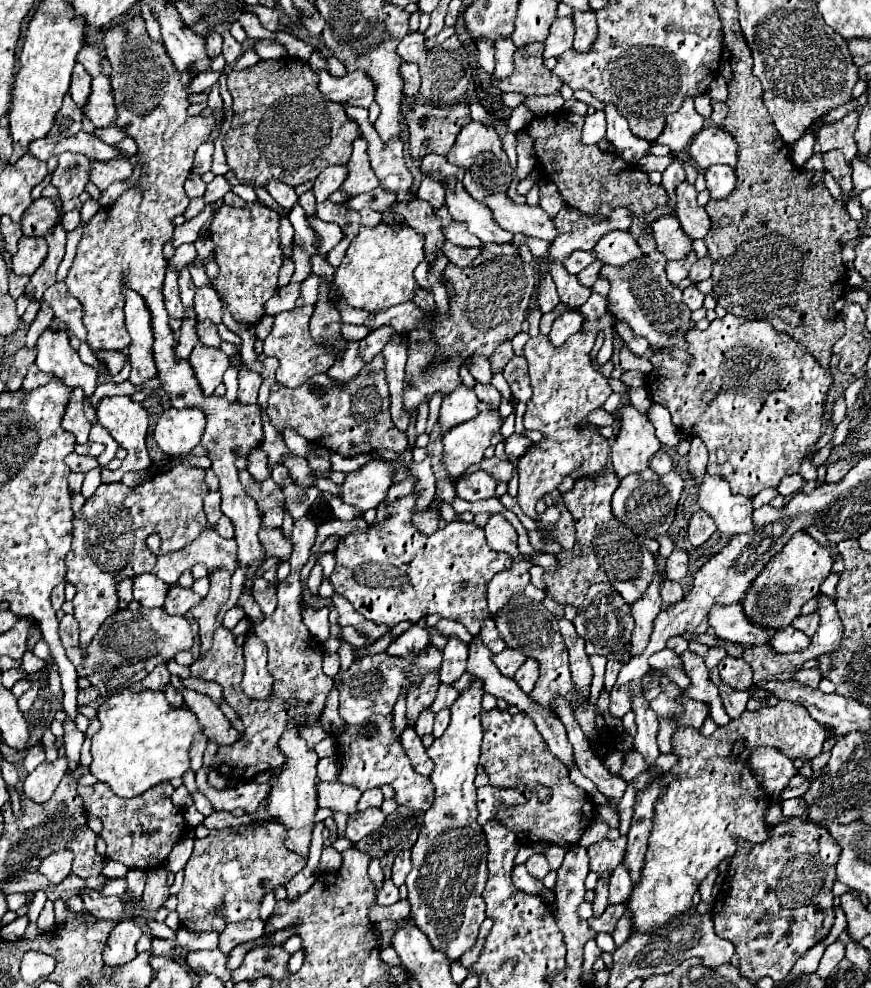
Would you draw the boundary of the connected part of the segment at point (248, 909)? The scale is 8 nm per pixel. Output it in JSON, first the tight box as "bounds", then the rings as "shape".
{"bounds":[178,820,306,932],"shape":[[[252,820],[236,828],[212,830],[208,838],[196,838],[192,858],[184,868],[184,886],[178,894],[182,926],[196,932],[222,932],[232,922],[256,920],[266,892],[284,886],[306,864],[286,850],[286,830],[280,822]]]}

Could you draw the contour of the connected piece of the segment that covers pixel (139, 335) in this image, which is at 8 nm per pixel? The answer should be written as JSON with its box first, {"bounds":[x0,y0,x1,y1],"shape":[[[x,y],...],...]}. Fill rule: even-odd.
{"bounds":[124,290,158,386],"shape":[[[124,290],[124,296],[126,296],[126,306],[124,306],[126,328],[132,338],[132,344],[130,344],[132,374],[128,380],[134,386],[140,386],[158,374],[154,356],[152,356],[154,338],[152,338],[150,312],[144,306],[144,298],[140,298],[140,294],[136,294],[132,290]]]}

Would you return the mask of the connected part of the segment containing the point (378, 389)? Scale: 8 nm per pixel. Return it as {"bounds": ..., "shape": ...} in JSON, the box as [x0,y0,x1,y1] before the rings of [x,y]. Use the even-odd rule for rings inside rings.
{"bounds":[268,354,408,456],"shape":[[[376,354],[376,358],[368,362],[368,366],[362,366],[360,374],[346,384],[336,384],[328,374],[316,374],[294,390],[274,382],[268,400],[268,416],[278,430],[292,426],[308,442],[342,456],[368,454],[378,448],[404,452],[408,444],[406,432],[400,434],[390,418],[390,392],[382,354]]]}

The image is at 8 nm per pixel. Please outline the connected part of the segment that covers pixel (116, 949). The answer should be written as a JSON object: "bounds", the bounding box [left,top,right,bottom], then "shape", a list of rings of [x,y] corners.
{"bounds":[104,920,142,966],"shape":[[[120,920],[110,932],[104,948],[104,962],[108,966],[122,966],[136,958],[136,942],[142,936],[142,928],[132,920]]]}

